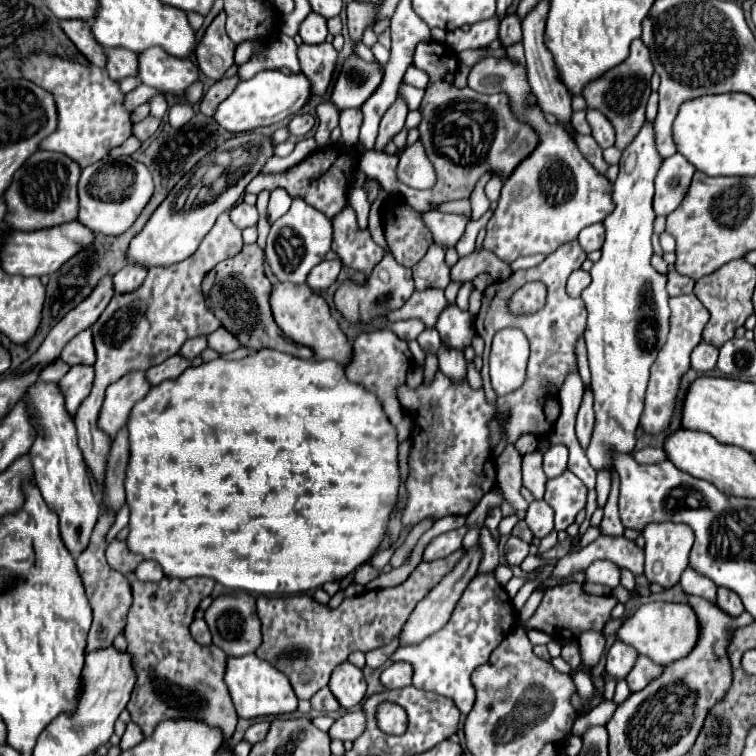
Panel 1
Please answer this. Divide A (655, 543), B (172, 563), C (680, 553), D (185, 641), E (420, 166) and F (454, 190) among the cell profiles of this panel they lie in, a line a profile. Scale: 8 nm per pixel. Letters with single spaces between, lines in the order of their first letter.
A C
B
D
E
F

